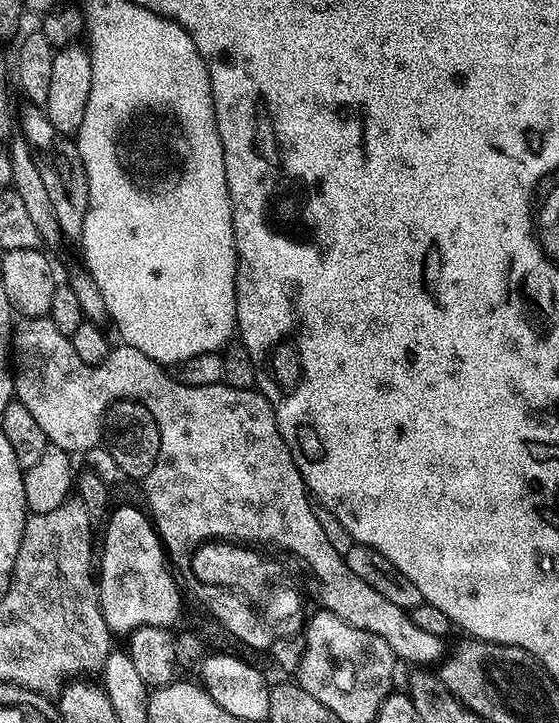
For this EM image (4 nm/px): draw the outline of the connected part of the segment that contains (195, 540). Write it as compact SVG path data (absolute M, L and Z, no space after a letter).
M21 319L15 325L10 345L10 360L14 365L14 396L18 403L30 410L38 426L42 426L48 443L69 454L84 454L101 443L104 412L113 400L136 400L146 406L150 414L154 414L154 422L158 422L160 453L154 470L144 477L142 487L148 495L150 519L171 563L177 569L191 569L196 549L205 542L241 540L243 544L269 544L272 548L281 548L304 563L309 578L313 580L312 592L320 603L317 605L323 611L333 612L338 618L350 622L350 626L358 626L386 638L397 660L405 660L411 666L430 666L441 659L445 651L441 637L426 634L417 628L405 609L394 606L394 602L382 598L378 590L354 578L344 556L338 554L330 542L326 542L326 534L322 534L322 526L318 526L316 508L310 499L308 487L304 485L292 451L278 430L274 410L260 391L248 386L232 388L223 382L182 385L137 348L119 347L113 347L101 364L87 364L78 358L71 339L64 336L52 320Z

